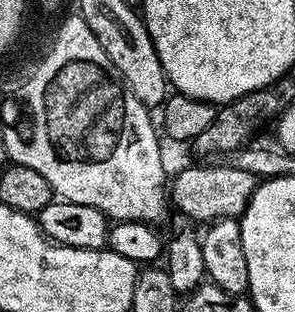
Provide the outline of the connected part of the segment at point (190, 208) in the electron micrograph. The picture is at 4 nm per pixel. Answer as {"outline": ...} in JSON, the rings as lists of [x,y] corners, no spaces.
{"outline":[[[198,164],[202,166],[186,166],[178,175],[171,177],[168,182],[168,202],[182,214],[187,214],[194,222],[209,224],[219,222],[221,218],[241,219],[246,211],[246,205],[250,203],[250,197],[258,187],[259,179],[252,172],[244,172],[244,168],[232,168],[229,164],[214,166],[218,164]]]}

